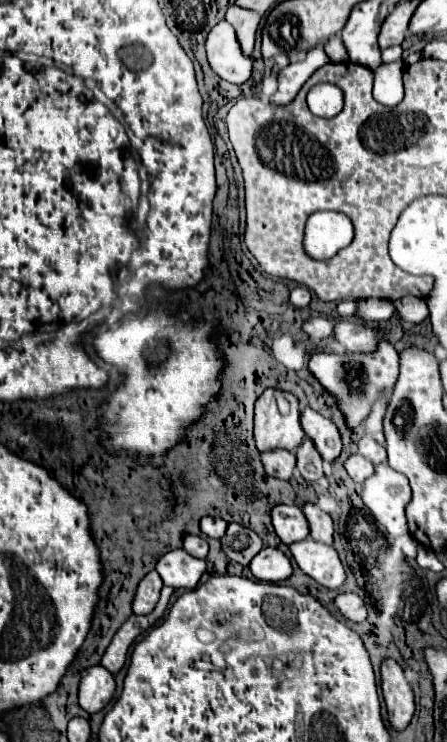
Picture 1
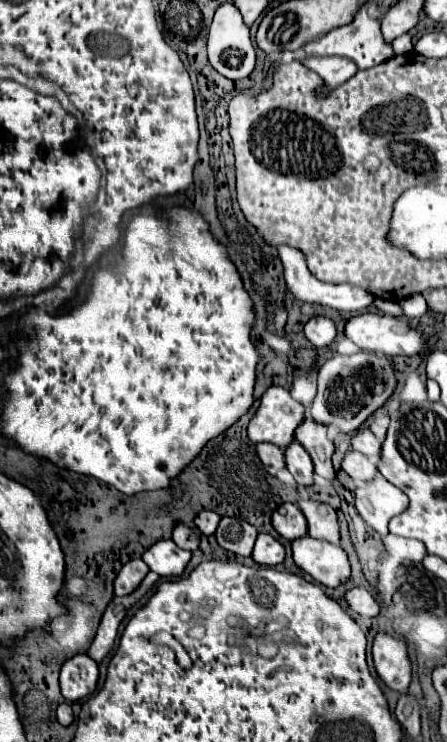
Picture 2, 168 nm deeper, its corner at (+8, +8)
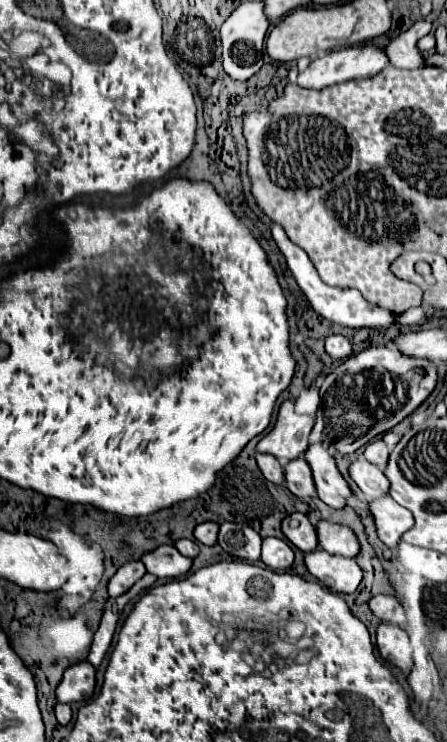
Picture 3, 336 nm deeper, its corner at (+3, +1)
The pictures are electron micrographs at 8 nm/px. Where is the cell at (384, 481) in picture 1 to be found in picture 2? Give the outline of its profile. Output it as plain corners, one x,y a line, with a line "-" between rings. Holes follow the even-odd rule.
377,474
373,480
357,486
355,490
355,508
361,518
381,536
385,536
389,520
407,508
407,496
391,484
387,478

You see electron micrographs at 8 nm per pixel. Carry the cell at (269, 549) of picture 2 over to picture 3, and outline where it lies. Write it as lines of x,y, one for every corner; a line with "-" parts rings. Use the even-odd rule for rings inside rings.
266,537
262,539
262,561
274,571
286,571
294,561
294,553
286,541
278,537

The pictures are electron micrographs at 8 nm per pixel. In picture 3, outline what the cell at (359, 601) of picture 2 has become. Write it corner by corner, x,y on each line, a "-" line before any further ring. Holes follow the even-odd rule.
376,595
376,597
372,597
370,609
380,621
386,621
386,623
392,623
392,625
400,625
400,627
406,625
404,607
398,601
398,597
394,597
394,595

